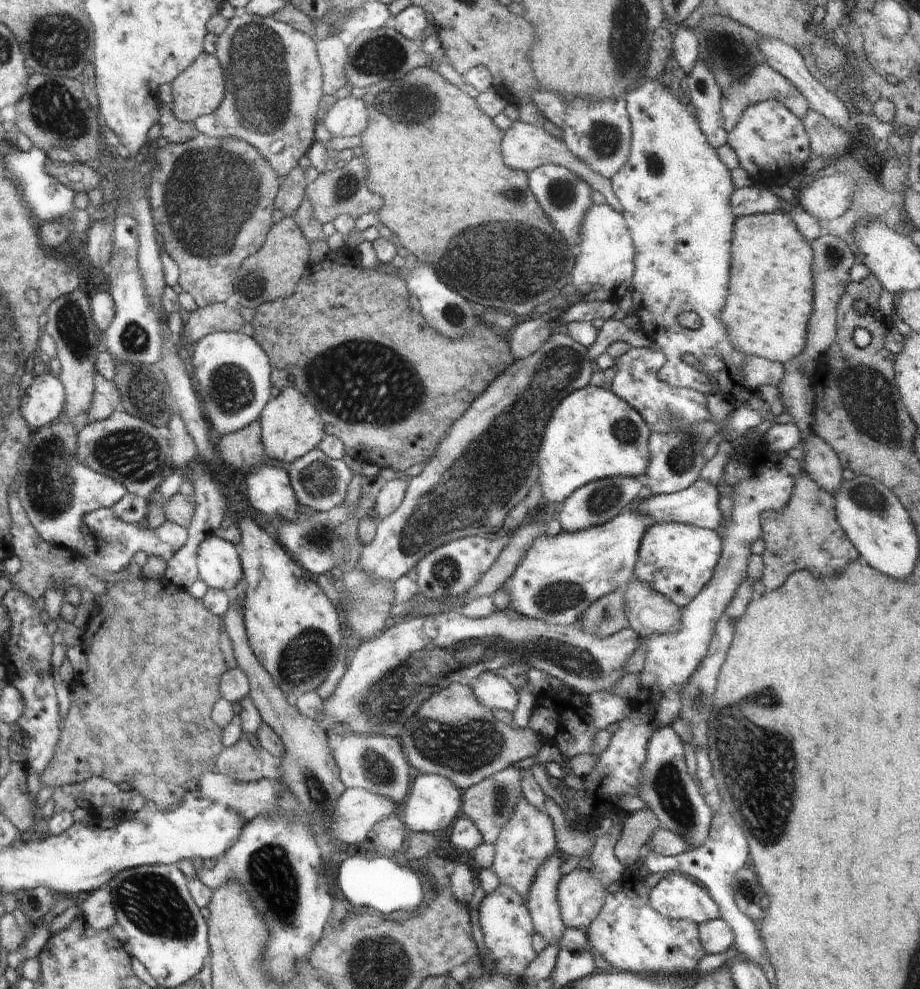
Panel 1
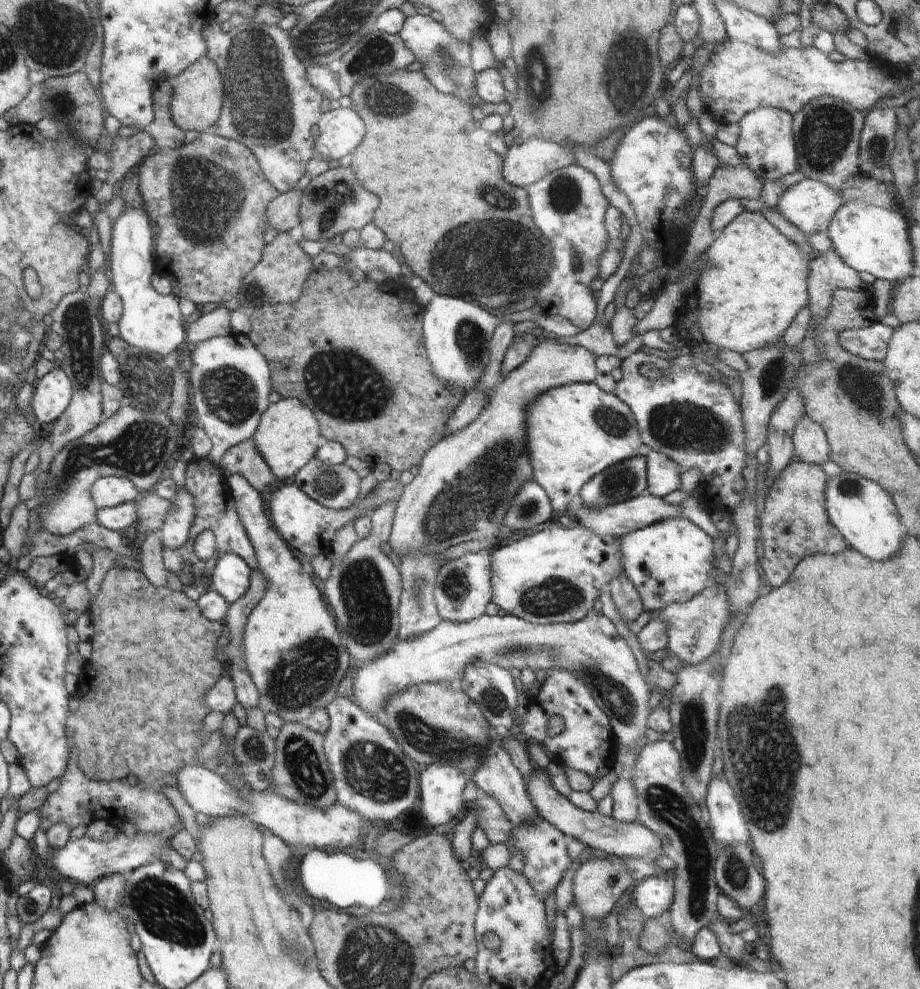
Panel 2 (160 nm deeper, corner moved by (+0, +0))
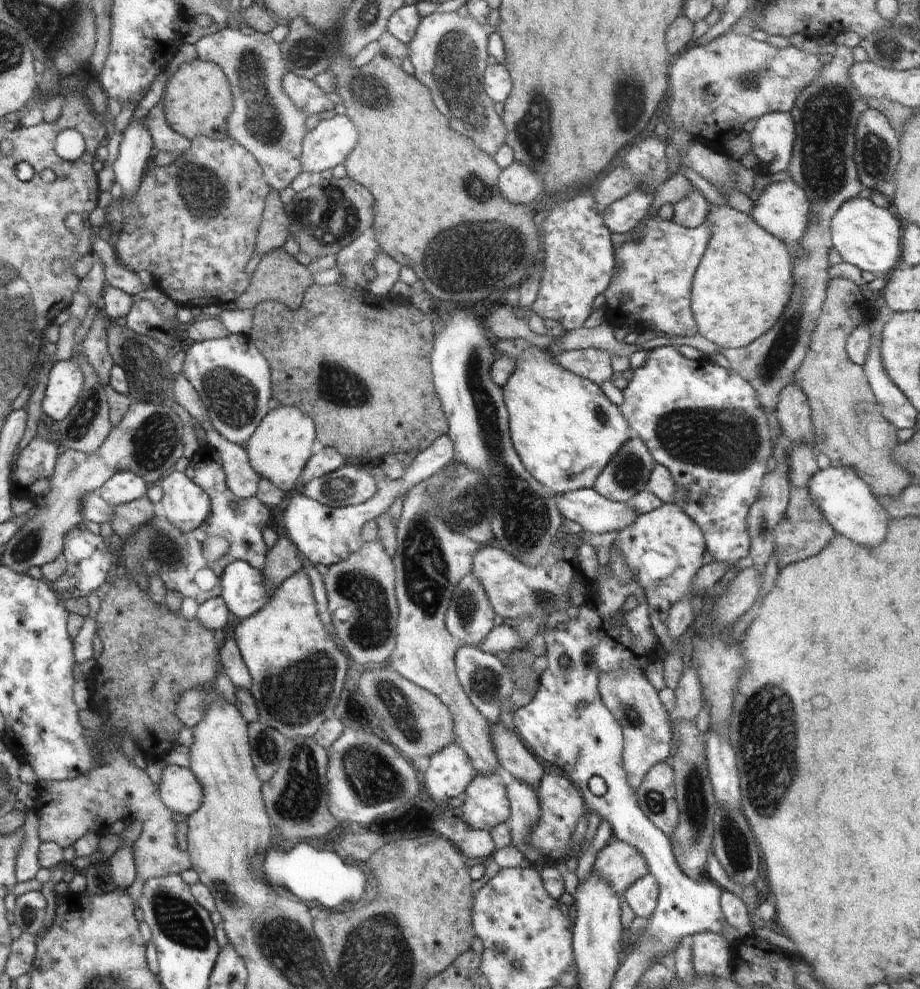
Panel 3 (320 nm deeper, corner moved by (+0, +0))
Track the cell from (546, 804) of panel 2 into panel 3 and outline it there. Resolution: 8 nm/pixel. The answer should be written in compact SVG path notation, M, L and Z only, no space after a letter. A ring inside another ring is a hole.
M502 723L492 724L492 742L499 755L500 767L507 770L516 780L530 784L538 790L544 773L544 762L537 758L523 743L516 731L504 728Z

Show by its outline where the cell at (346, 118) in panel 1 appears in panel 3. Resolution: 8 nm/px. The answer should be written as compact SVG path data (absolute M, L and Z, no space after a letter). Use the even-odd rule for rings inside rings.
M346 116L322 120L308 132L303 142L304 171L319 177L323 170L330 170L346 160L358 142L358 132Z

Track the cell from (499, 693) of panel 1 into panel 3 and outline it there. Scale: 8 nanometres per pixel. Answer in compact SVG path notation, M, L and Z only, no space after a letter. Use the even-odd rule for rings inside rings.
M460 644L455 655L455 668L463 690L470 696L476 710L483 714L491 724L500 724L502 710L509 708L510 697L514 690L514 680L507 666L496 655L484 653L481 649Z

